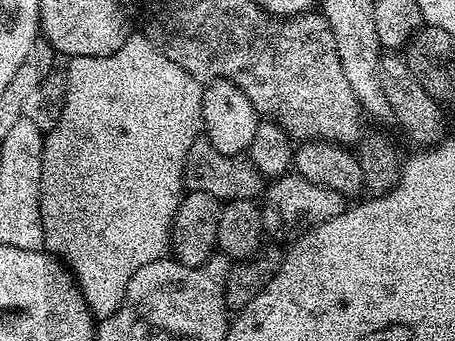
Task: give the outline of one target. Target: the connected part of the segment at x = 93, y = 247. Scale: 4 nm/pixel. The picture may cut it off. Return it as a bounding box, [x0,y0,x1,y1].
[39,33,203,321]

